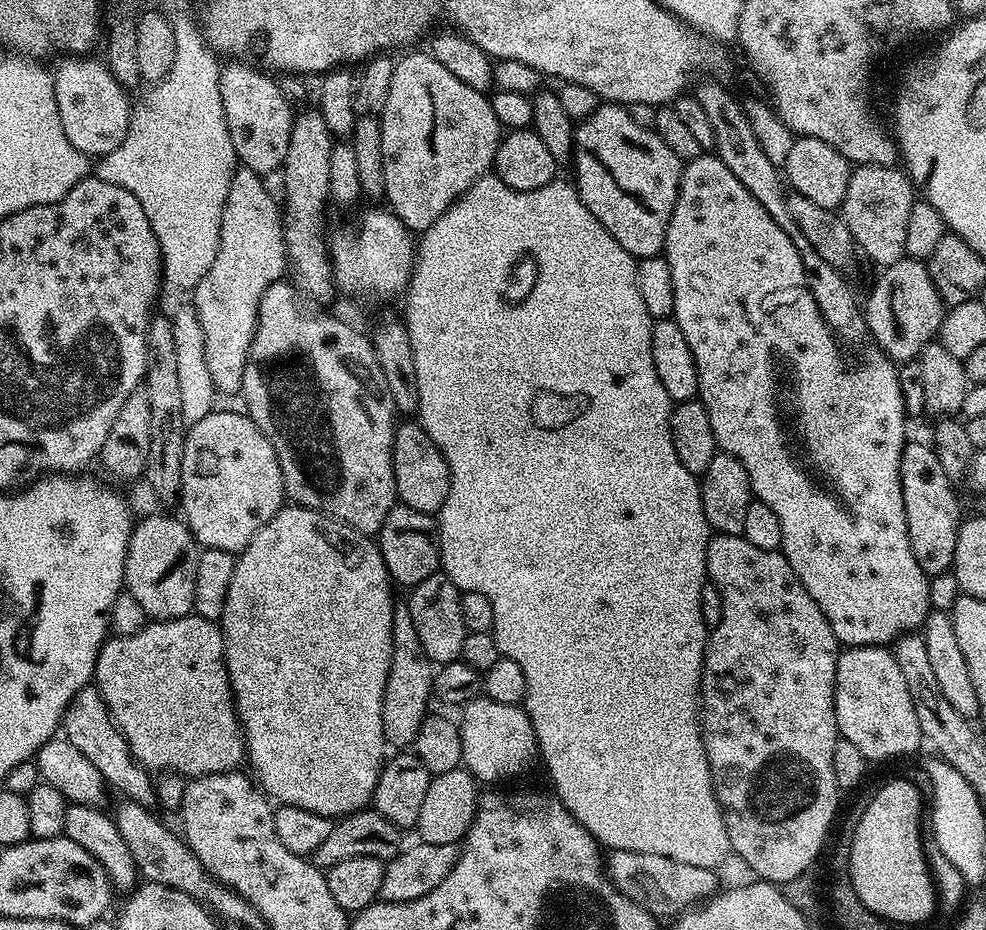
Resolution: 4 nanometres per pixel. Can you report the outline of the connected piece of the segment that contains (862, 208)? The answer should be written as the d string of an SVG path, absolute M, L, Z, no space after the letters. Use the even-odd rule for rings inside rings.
M861 164L852 168L850 182L846 186L846 198L842 205L842 215L850 234L856 240L857 249L880 264L881 269L890 267L906 256L906 226L910 218L910 206L914 203L914 185L907 173L890 164Z

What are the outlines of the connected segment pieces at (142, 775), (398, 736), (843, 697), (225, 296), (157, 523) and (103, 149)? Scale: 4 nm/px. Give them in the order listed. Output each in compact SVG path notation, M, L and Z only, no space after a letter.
M89 686L78 690L78 694L74 694L70 706L64 712L62 732L71 744L78 746L78 750L82 754L86 754L86 758L90 758L90 762L94 762L94 766L98 766L105 785L112 787L113 784L121 792L119 794L121 797L139 804L145 806L156 804L153 777L148 769L142 767L132 757L132 751L128 748L123 734L116 727L116 723L112 720L99 688Z
M400 602L392 609L392 661L390 674L386 678L386 690L382 698L382 734L385 745L404 750L415 745L418 726L422 726L425 716L429 715L428 703L433 703L432 682L434 665L428 659L426 650L414 630L414 618L410 618L407 603Z
M845 647L836 658L836 731L854 742L870 762L908 756L922 744L918 714L910 702L906 678L887 647Z
M237 167L223 206L214 265L192 290L192 306L202 325L210 378L221 395L240 392L262 294L270 285L279 283L288 268L282 212L262 180L259 173Z
M148 516L135 521L124 563L124 588L153 620L177 620L193 611L194 574L201 549L187 523L172 516Z
M64 58L57 68L54 68L54 94L58 102L58 114L62 117L62 130L66 130L66 138L74 150L89 158L99 158L110 154L110 150L118 150L122 138L128 129L132 117L133 105L128 104L129 93L121 88L120 83L112 76L107 63L92 58Z

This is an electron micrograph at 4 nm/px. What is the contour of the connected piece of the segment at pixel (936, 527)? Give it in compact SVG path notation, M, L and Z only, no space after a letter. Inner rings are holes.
M909 439L902 450L902 500L906 506L906 520L910 534L910 548L918 566L929 578L950 572L954 562L954 546L958 546L958 530L962 523L957 485L942 470L938 454L931 443Z

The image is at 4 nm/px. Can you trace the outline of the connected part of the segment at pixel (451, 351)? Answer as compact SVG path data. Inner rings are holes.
M494 174L479 176L477 180L464 193L448 207L445 212L419 237L416 250L416 263L412 266L412 277L408 280L406 297L408 305L402 311L402 319L408 326L408 337L410 338L410 350L414 354L414 374L416 375L416 393L418 394L418 422L426 430L426 434L438 446L438 450L446 458L448 469L450 470L450 490L446 494L446 502L441 506L438 513L438 527L440 530L440 563L444 575L448 576L460 589L461 593L473 592L482 594L490 598L490 606L494 606L494 626L492 627L492 637L498 646L501 656L510 658L522 666L522 674L526 674L526 698L522 705L527 712L530 722L536 731L537 746L539 748L539 759L544 759L544 764L548 767L548 776L552 779L551 787L555 795L560 797L560 801L574 814L574 818L587 832L591 832L597 844L603 846L612 836L664 836L664 816L672 812L672 816L716 816L716 836L688 836L688 844L619 844L615 850L634 850L642 854L662 854L662 858L674 858L674 862L690 862L690 866L706 866L707 868L719 869L720 863L727 856L730 856L730 845L726 834L726 822L724 821L724 811L720 808L720 803L716 801L716 791L712 785L712 775L710 766L706 758L704 749L704 734L702 731L702 705L700 703L700 679L704 673L703 659L698 658L698 650L702 650L708 644L708 633L710 629L702 618L702 590L708 580L706 570L706 546L710 539L710 529L708 519L702 510L702 498L700 497L700 480L682 462L678 462L678 454L674 450L672 441L672 431L670 430L670 418L674 402L670 394L666 394L666 389L662 386L662 381L658 378L658 370L654 370L654 354L652 353L652 315L646 310L646 305L642 303L642 294L638 294L638 278L636 277L637 257L631 256L626 249L621 246L586 210L579 192L571 183L568 184L563 178L551 180L546 186L538 190L514 190L506 186ZM523 256L533 256L536 259L536 281L532 284L532 289L528 292L528 297L521 304L507 304L504 301L504 287L508 284L508 268L512 268ZM588 656L612 656L616 664L584 664ZM644 656L660 656L660 664L640 664Z

